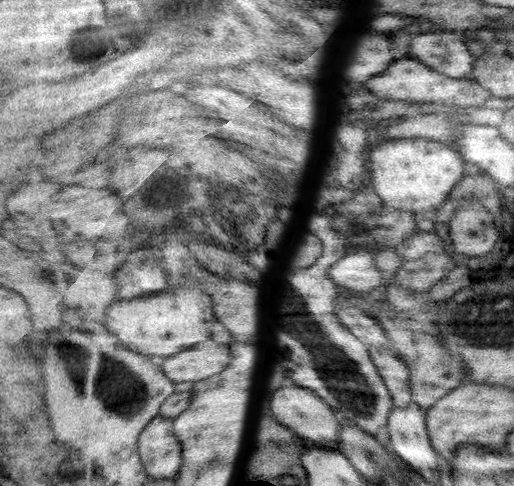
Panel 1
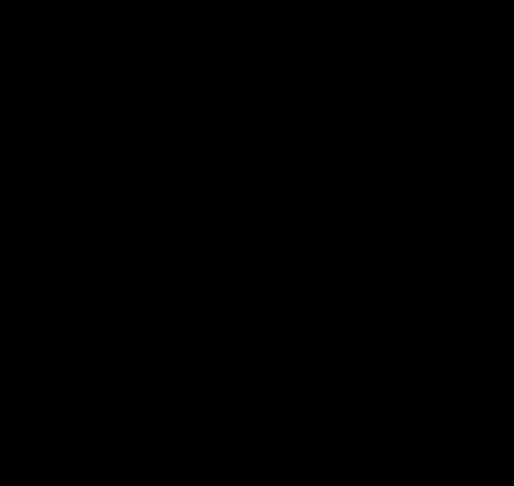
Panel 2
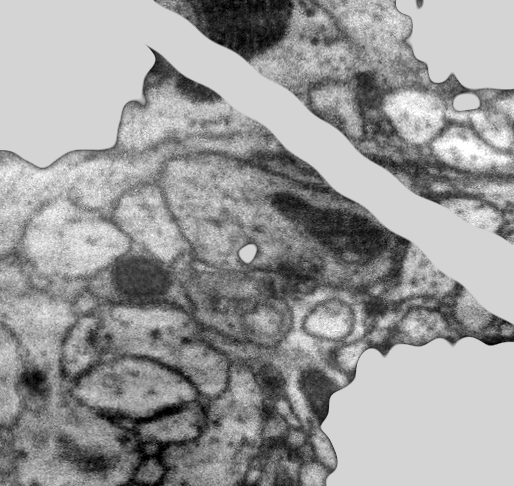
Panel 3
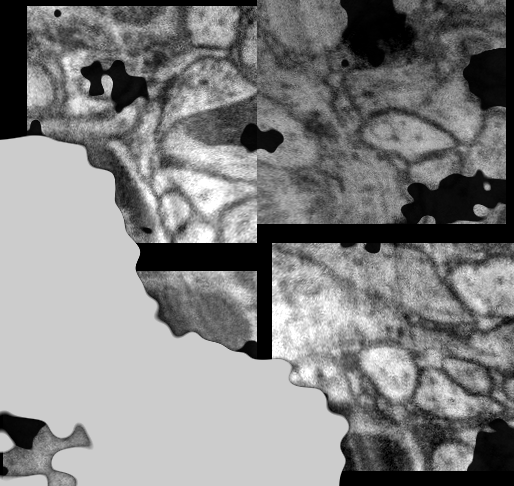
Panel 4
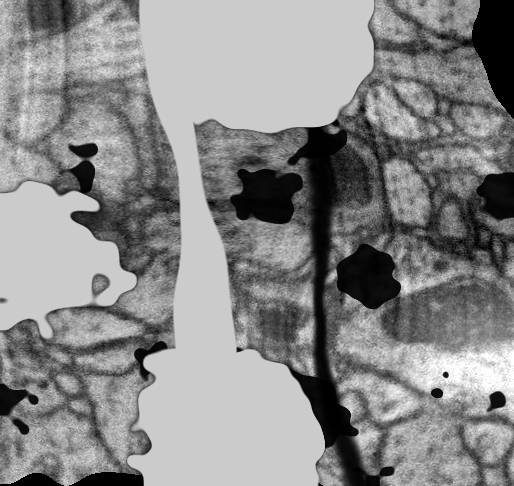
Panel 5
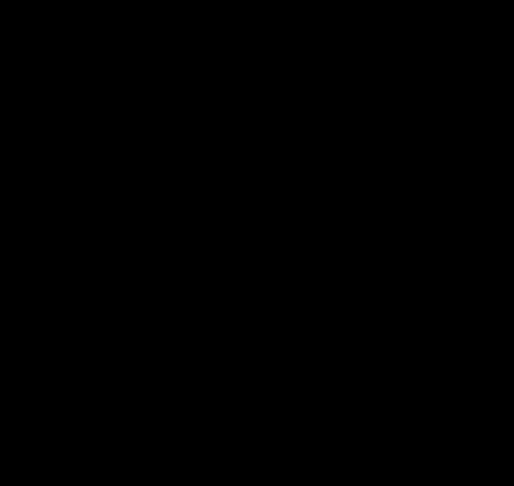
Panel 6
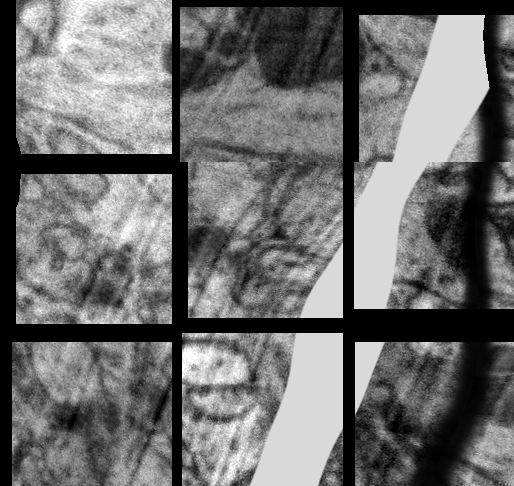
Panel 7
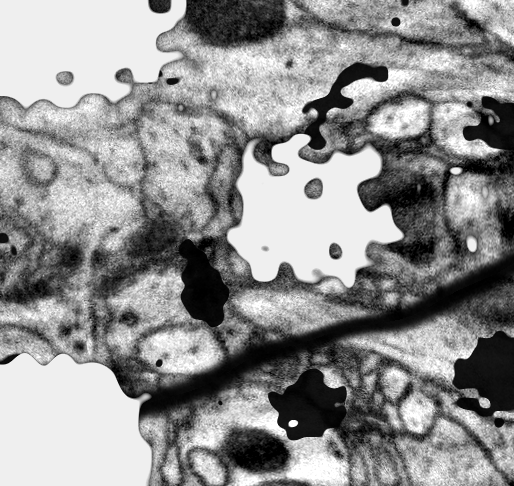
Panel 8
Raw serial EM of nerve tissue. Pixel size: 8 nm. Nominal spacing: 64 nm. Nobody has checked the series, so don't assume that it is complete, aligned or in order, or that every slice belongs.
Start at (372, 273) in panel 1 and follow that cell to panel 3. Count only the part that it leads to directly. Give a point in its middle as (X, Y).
(351, 358)

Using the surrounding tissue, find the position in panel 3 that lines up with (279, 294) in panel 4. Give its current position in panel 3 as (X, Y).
(305, 32)

